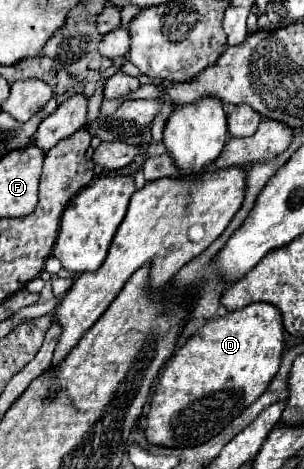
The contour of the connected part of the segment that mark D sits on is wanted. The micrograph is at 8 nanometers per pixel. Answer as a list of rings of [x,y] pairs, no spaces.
[[[262,302],[248,304],[246,308],[228,312],[226,316],[210,318],[164,364],[150,398],[150,408],[146,412],[146,428],[144,428],[146,440],[154,446],[188,448],[214,438],[264,392],[264,388],[270,384],[270,378],[274,378],[278,372],[278,360],[282,352],[284,352],[282,316],[278,308],[270,304]]]

